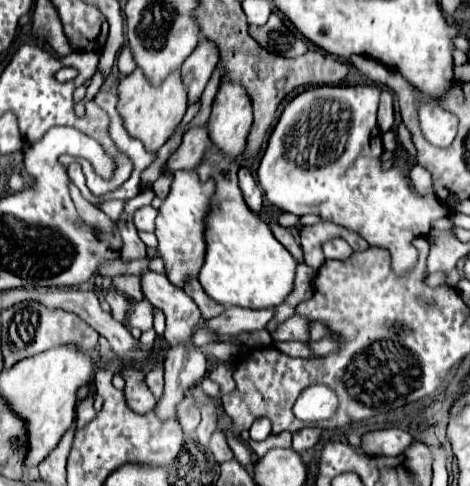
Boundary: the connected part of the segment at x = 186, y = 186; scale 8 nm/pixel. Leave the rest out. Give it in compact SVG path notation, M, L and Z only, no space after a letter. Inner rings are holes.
M178 171L174 175L174 183L170 189L170 195L164 199L158 217L156 217L156 229L154 235L158 239L158 253L166 267L166 277L170 283L178 289L186 285L188 279L194 279L204 263L204 215L208 211L210 195L214 193L214 181L202 183L196 177L196 171Z

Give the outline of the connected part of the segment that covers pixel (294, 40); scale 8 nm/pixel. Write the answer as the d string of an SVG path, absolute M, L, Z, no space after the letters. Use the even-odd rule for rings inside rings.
M276 11L270 15L266 25L262 25L262 27L252 25L248 31L260 47L264 47L266 51L270 51L274 55L300 57L308 51L306 41L300 35L296 35L294 31L290 31Z

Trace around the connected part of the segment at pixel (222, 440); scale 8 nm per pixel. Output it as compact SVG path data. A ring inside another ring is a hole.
M216 429L212 433L212 437L210 437L210 451L212 451L212 455L216 457L218 463L224 463L226 459L232 459L234 457L232 455L232 449L228 447L226 437L224 437L224 433L220 429Z

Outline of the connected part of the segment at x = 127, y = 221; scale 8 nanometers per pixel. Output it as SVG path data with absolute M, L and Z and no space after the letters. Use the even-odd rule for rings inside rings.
M146 189L144 193L140 193L134 199L126 201L120 219L116 221L120 237L122 237L122 243L124 243L122 245L122 253L120 253L122 259L144 259L146 257L146 245L138 237L138 231L136 231L136 227L132 223L132 217L134 217L136 209L140 209L144 205L150 205L152 199L154 199L154 191Z

